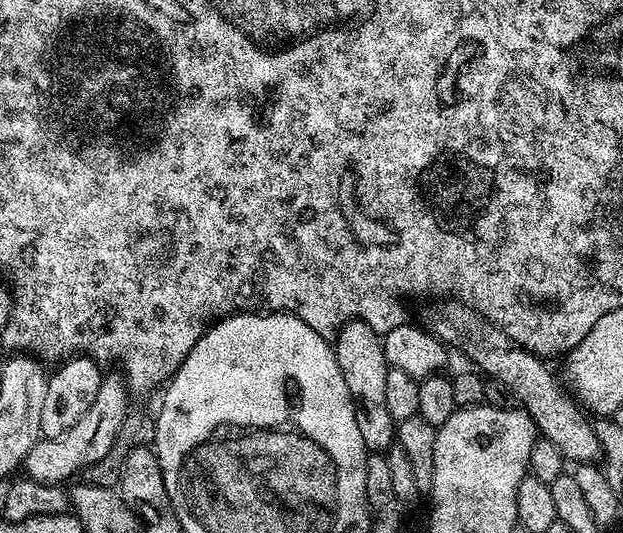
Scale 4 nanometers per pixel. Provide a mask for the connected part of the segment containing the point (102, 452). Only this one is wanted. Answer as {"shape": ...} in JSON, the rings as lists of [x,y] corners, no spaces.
{"shape":[[[111,375],[104,376],[101,387],[97,391],[97,399],[93,399],[93,407],[89,407],[89,411],[85,411],[85,415],[81,415],[81,419],[77,419],[77,423],[73,423],[73,427],[69,427],[69,431],[65,431],[57,439],[40,439],[36,441],[33,448],[27,453],[25,460],[25,469],[27,467],[26,476],[32,481],[40,481],[46,485],[59,485],[63,481],[70,482],[74,473],[90,470],[92,465],[98,465],[107,460],[109,451],[115,448],[115,440],[121,431],[121,423],[127,418],[129,406],[127,406],[127,397],[129,398],[129,390],[120,376]]]}

